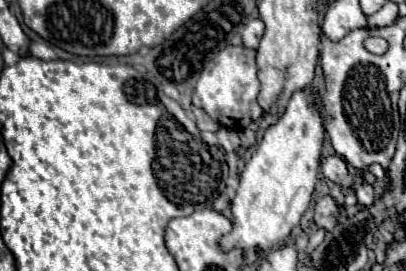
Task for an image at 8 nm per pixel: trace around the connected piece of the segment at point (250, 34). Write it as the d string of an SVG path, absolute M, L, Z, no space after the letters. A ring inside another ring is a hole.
M251 19L251 21L245 25L243 33L241 33L243 45L257 49L257 47L259 47L259 39L263 37L263 31L265 31L263 21L261 21L261 19Z

